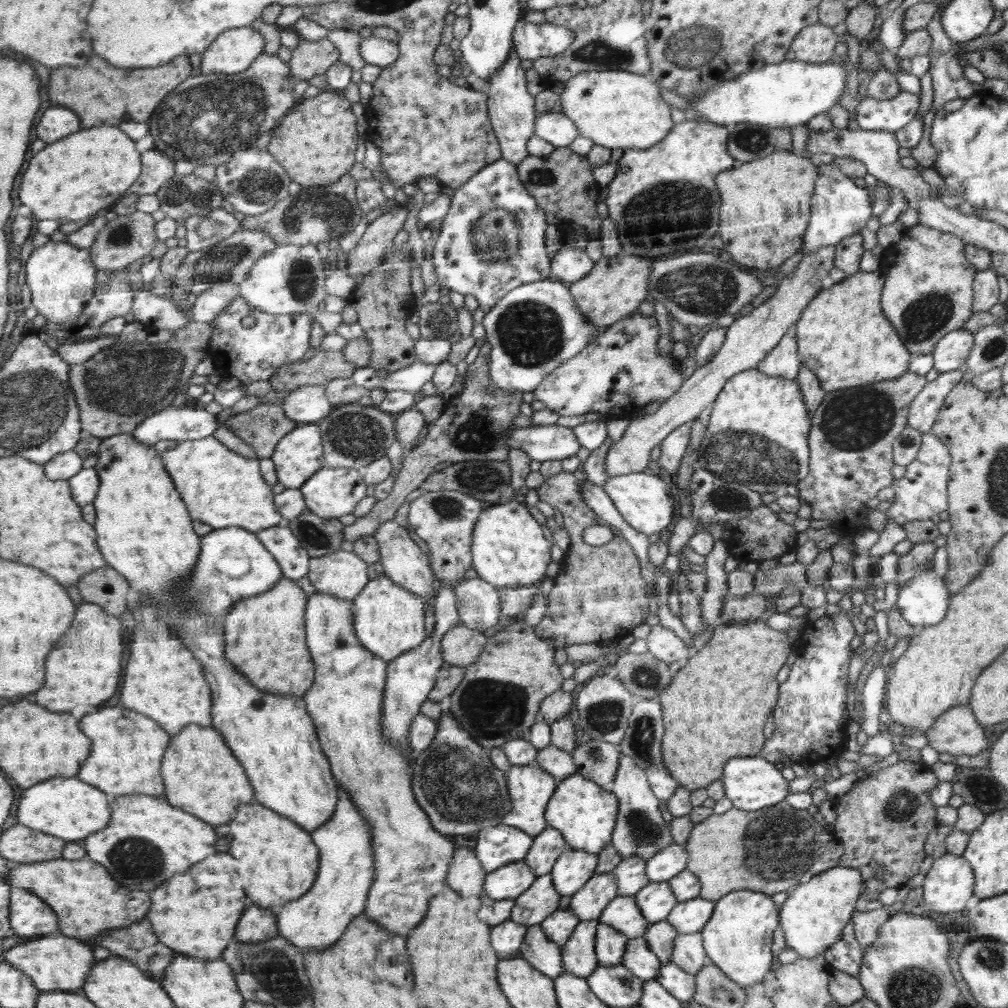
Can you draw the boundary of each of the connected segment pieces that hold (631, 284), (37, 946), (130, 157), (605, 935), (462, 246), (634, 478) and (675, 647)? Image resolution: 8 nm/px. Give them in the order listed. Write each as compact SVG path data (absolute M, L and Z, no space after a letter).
M636 255L603 256L595 262L594 268L584 278L569 285L571 295L575 297L580 311L586 314L591 324L608 328L635 314L638 306L650 295L653 263L653 259L644 259Z
M60 933L34 938L32 942L14 946L12 950L6 952L6 960L27 972L32 980L35 980L36 986L40 990L81 992L83 990L80 988L86 986L88 979L91 978L92 970L95 970L98 963L94 957L94 950L94 947L88 946L84 942Z
M98 126L78 132L42 150L23 174L21 202L29 206L38 220L76 222L98 214L118 203L143 175L143 154L134 138L118 126Z
M600 922L598 938L595 939L595 951L598 953L599 966L622 965L628 942L630 942L630 938L626 935L612 928L611 925Z
M500 157L472 176L464 186L457 188L450 199L451 205L444 218L434 227L433 262L438 283L460 294L472 294L485 313L501 299L523 284L549 278L550 258L546 254L546 213L538 201L528 194L520 182L516 165Z
M644 472L628 473L624 475L608 477L603 488L610 496L616 510L624 517L624 520L634 529L651 535L666 528L672 520L672 498L670 488L656 476L644 474Z
M658 624L651 626L649 635L646 638L648 650L658 660L667 662L684 663L690 656L686 644L672 630Z

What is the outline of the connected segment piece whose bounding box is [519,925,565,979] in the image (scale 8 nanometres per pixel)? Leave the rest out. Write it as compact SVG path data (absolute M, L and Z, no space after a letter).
M540 925L527 927L527 937L519 953L524 960L553 979L565 972L561 947L544 935Z

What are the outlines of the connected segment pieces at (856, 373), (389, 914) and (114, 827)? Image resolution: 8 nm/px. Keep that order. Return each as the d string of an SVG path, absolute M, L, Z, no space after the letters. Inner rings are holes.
M859 270L856 274L847 275L842 282L820 291L794 325L800 360L804 366L816 374L820 387L826 393L839 391L840 388L879 383L882 380L896 380L900 375L906 374L910 354L906 351L890 321L883 316L881 309L882 289L886 286L885 278L886 275L881 270L874 272Z
M316 592L308 599L307 646L312 648L312 660L316 660L316 684L312 684L312 692L302 697L318 730L323 752L330 760L334 779L344 791L352 792L352 800L356 800L372 832L376 878L368 890L368 902L362 914L390 932L406 936L424 918L414 914L424 914L430 898L442 890L455 852L444 836L434 832L424 810L414 800L408 774L410 756L404 756L404 752L384 736L383 700L388 662L382 657L370 656L370 651L360 646L352 628L353 610L353 601L333 595ZM344 644L358 648L356 658L370 666L364 674L356 678L336 674L328 654Z
M144 794L113 798L111 825L104 832L94 832L83 842L89 857L104 864L126 888L153 893L172 876L188 872L188 866L218 854L218 834L214 826L174 808L164 798Z

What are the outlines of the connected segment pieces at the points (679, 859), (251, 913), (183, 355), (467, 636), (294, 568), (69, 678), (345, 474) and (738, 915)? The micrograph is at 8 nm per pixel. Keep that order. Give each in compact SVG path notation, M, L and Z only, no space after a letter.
M674 843L645 862L646 876L649 882L667 882L687 868L688 860L684 846Z
M250 904L244 920L240 921L236 940L258 943L276 936L279 936L278 916L270 909Z
M192 310L186 312L190 324L186 329L176 332L172 340L166 344L125 345L121 342L112 348L104 349L84 364L74 364L71 370L71 382L75 394L78 394L80 410L83 412L85 434L100 438L110 438L116 434L133 433L147 419L168 407L176 400L176 396L186 394L190 378L194 376L198 364L209 357L211 341L215 333L212 323L196 322Z
M458 624L444 635L443 660L450 665L470 666L484 650L486 641L484 633Z
M287 520L257 532L256 536L279 562L283 578L298 581L307 576L311 556L300 546Z
M99 604L79 605L76 620L68 636L60 640L48 660L48 684L36 694L36 702L52 712L70 712L80 704L98 706L110 700L124 672L124 624Z
M324 468L324 472L316 471L316 476L312 475L312 480L307 480L299 491L305 500L307 511L311 511L320 518L339 519L340 516L346 516L352 513L362 498L366 496L366 481L363 480L363 476L360 475L358 469L355 468Z
M740 889L723 896L722 899L715 901L715 904L720 904L720 908L716 908L716 916L712 916L712 920L708 919L708 928L704 928L704 932L700 932L703 947L706 949L707 955L711 957L711 962L723 969L733 981L743 987L762 982L764 976L770 972L772 958L774 958L771 952L772 934L778 928L778 908L774 906L774 901L767 893Z

